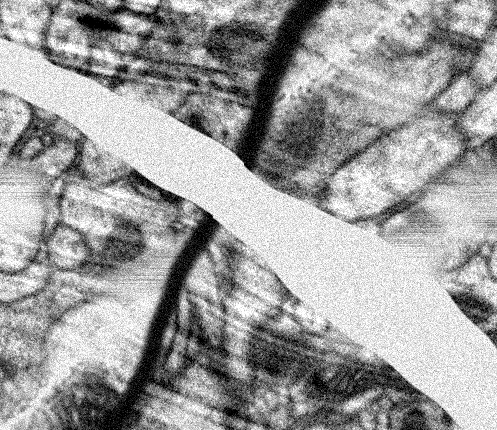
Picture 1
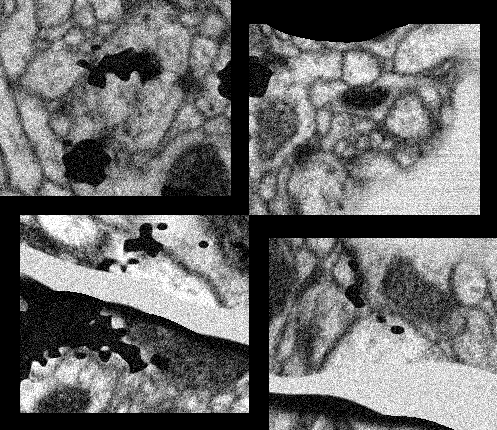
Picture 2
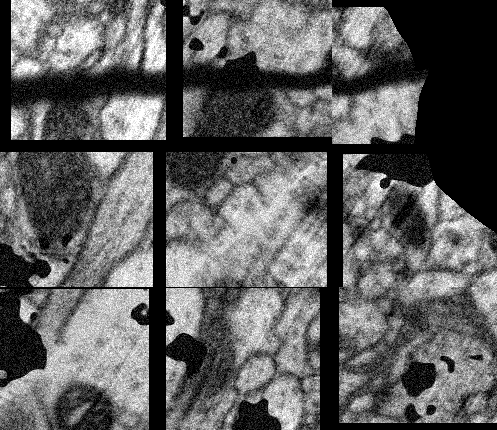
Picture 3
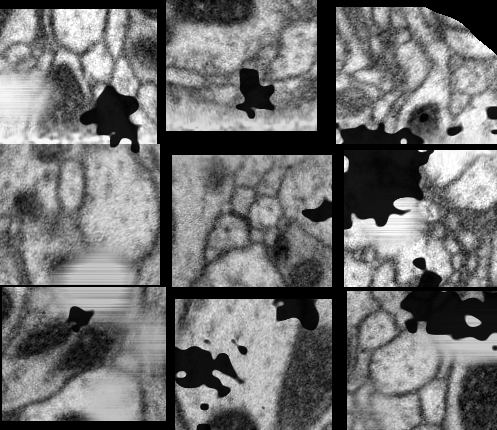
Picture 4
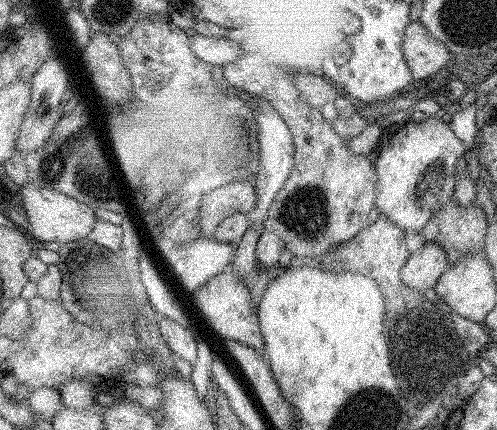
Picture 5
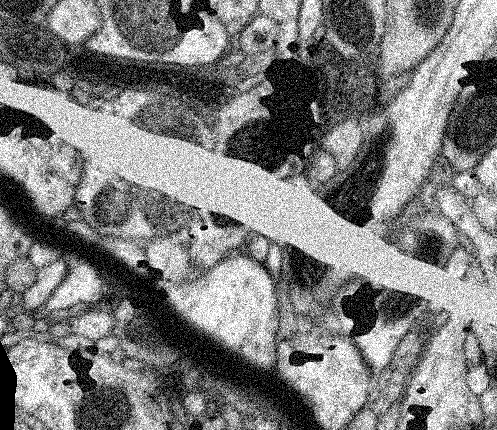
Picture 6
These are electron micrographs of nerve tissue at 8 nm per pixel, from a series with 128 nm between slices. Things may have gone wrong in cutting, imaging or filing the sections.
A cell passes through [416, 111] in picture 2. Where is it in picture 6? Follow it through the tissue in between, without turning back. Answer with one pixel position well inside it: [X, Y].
[77, 19]

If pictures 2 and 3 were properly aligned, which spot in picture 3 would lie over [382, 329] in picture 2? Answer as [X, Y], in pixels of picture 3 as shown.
[184, 303]

